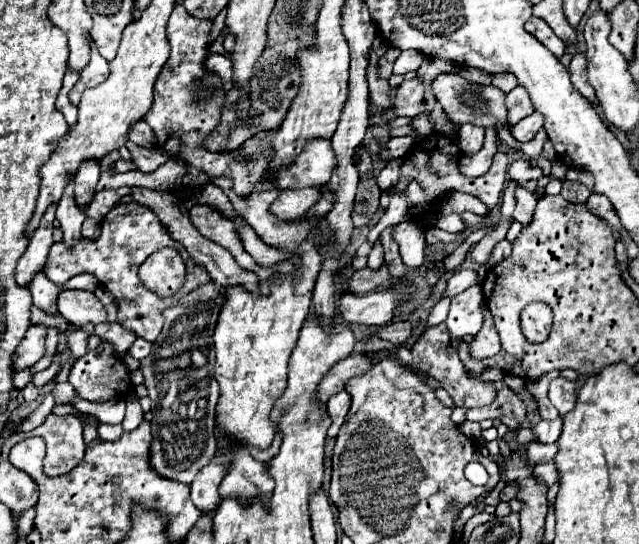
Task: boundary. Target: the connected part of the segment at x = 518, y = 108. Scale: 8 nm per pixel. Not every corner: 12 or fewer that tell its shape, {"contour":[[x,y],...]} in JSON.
{"contour":[[523,87],[507,93],[507,123],[513,127],[535,109]]}

